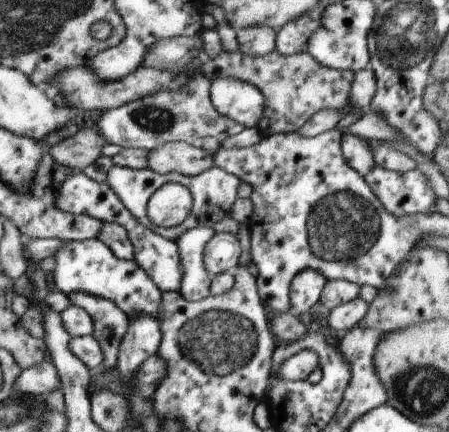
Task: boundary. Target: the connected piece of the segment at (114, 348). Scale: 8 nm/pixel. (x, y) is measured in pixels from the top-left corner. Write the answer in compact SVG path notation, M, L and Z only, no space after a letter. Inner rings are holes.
M84 291L70 293L68 297L74 305L82 306L93 317L96 325L93 336L101 342L106 355L102 367L108 371L114 369L116 365L119 365L122 339L128 331L130 318L117 303L106 297L90 295Z

